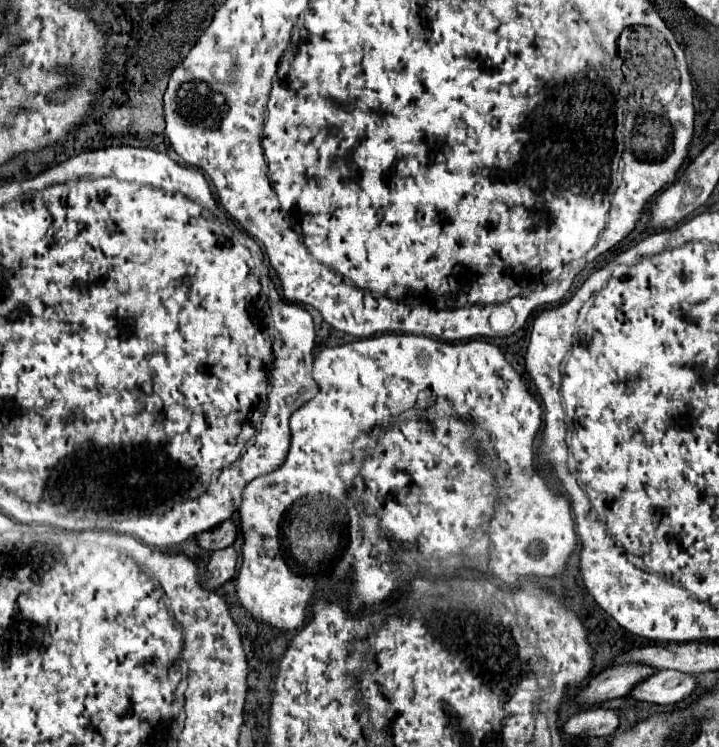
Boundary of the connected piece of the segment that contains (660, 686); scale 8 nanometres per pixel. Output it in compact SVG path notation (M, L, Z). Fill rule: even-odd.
M662 670L648 678L646 682L640 682L632 690L632 698L652 702L652 704L676 704L680 700L686 700L696 690L698 682L692 674L676 672L676 670Z

